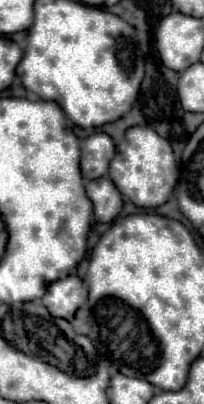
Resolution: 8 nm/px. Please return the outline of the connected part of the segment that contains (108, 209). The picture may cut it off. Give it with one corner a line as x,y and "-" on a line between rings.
100,177
86,183
86,193
94,203
94,219
100,223
110,223
118,217
122,209
122,195
110,177

